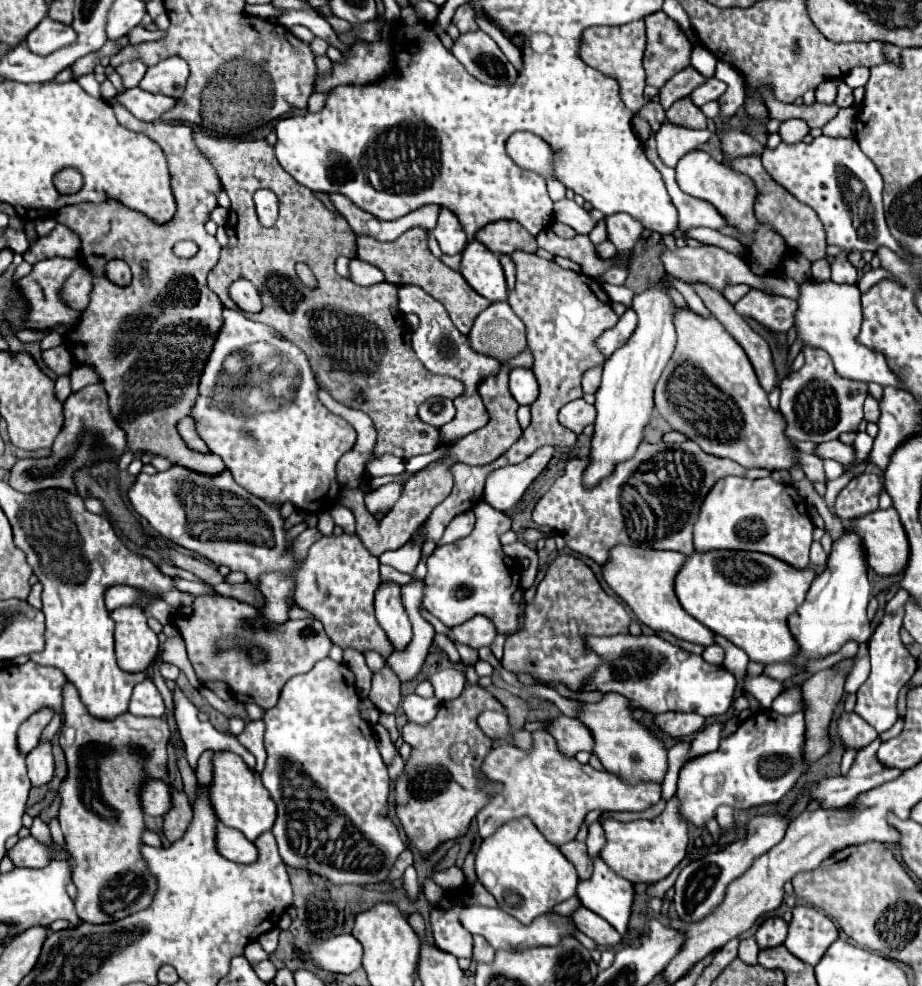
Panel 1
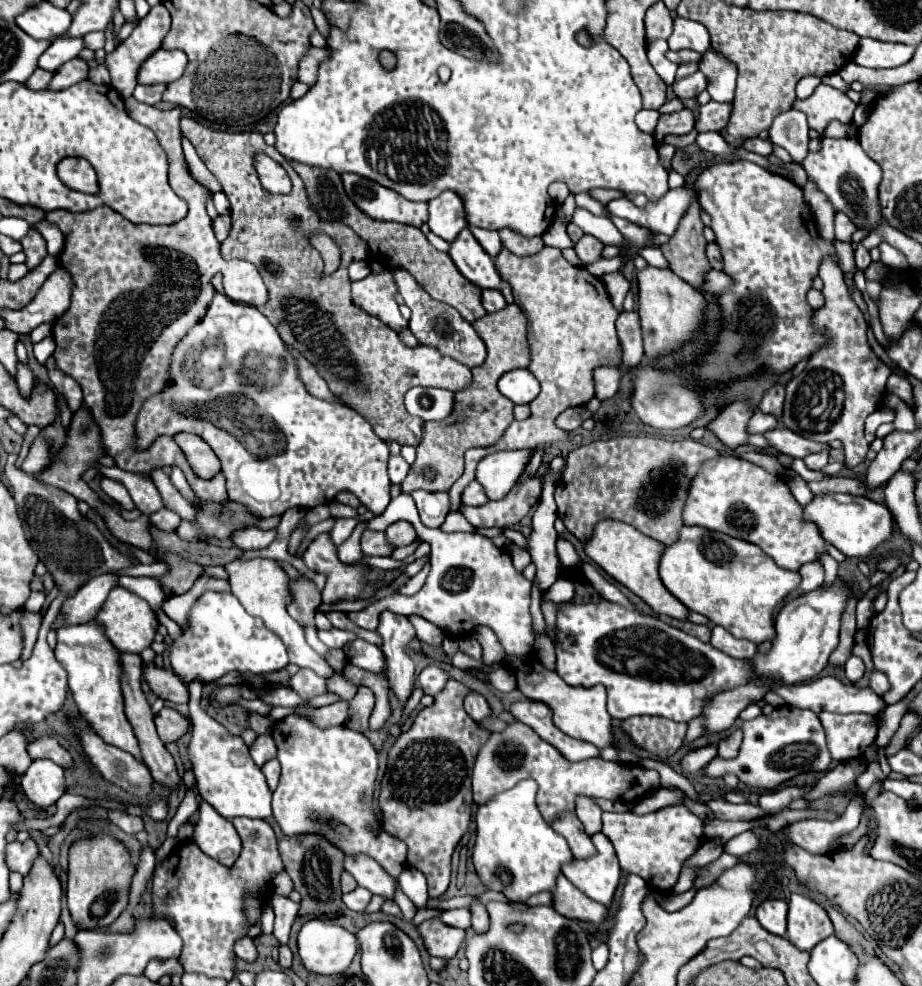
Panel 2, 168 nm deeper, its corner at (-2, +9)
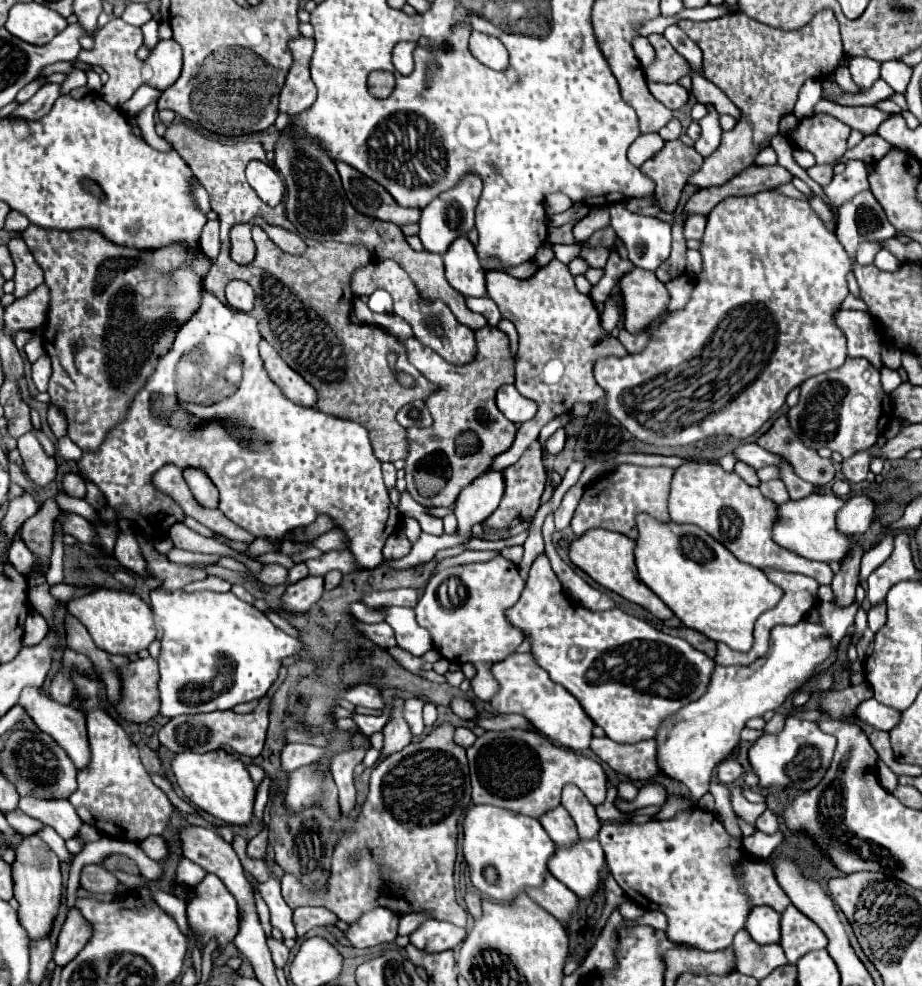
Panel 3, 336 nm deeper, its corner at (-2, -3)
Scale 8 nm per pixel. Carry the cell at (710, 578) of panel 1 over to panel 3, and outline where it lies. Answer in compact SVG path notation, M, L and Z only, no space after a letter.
M642 514L638 516L638 530L640 536L634 550L638 578L682 620L686 628L698 630L714 642L724 642L732 650L748 652L754 644L752 626L756 618L778 604L778 600L782 598L782 590L776 584L772 584L760 568L740 562L736 556L732 556L732 552L726 546L722 546L698 526L676 522L664 524Z

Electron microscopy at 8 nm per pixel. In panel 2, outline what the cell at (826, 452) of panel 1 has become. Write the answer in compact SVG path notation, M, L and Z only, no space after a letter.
M788 428L768 430L768 432L764 432L764 438L768 440L768 446L772 446L780 454L788 454L792 458L804 458L804 456L808 456L812 452L828 448L828 444L806 440L806 438L798 436L798 434L794 434L792 430L788 430Z

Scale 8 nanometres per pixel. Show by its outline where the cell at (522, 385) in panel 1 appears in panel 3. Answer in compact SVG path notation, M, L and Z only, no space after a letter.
M506 384L506 386L502 386L502 388L498 390L498 394L496 394L496 404L498 404L500 412L502 412L508 420L512 420L514 424L522 424L522 422L534 418L536 412L538 412L538 406L534 406L530 398L524 398L524 396L514 388L514 384Z

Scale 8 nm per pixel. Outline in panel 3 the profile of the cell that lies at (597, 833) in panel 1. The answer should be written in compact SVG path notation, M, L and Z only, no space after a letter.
M566 784L562 790L562 806L574 818L578 826L578 834L582 840L592 840L598 836L602 820L596 814L596 808L586 800L586 796L574 786Z

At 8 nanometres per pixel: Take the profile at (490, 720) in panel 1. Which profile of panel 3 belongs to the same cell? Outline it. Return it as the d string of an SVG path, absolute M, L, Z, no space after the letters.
M454 698L450 706L452 706L452 712L454 712L456 716L460 716L462 720L474 720L474 718L478 716L476 708L472 706L472 702L468 702L468 700L464 700L464 698Z

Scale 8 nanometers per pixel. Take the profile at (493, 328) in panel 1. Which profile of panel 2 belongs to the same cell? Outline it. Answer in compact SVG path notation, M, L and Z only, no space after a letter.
M482 290L482 304L484 304L486 312L492 314L492 312L502 310L506 306L506 300L500 290Z

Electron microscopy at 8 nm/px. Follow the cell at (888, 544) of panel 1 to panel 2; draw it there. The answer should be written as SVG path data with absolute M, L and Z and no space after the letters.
M816 494L808 506L804 506L802 518L818 526L820 536L838 548L846 558L868 556L876 546L892 534L892 514L886 506L868 500L866 496L852 494Z

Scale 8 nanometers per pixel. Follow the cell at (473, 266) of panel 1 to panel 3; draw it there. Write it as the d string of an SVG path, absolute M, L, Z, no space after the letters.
M466 236L452 242L444 254L446 278L464 296L484 296L486 294L486 270Z

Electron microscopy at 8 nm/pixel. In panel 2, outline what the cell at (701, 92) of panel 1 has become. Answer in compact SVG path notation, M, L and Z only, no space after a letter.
M698 70L692 76L686 78L676 78L672 84L672 90L678 98L694 98L698 96L702 90L706 90L706 76Z

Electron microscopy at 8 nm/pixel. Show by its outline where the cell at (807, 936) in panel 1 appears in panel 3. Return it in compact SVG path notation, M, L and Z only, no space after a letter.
M792 904L782 914L780 926L782 926L780 946L784 948L786 958L792 964L796 964L802 958L802 954L828 946L828 938L824 936L824 932Z

